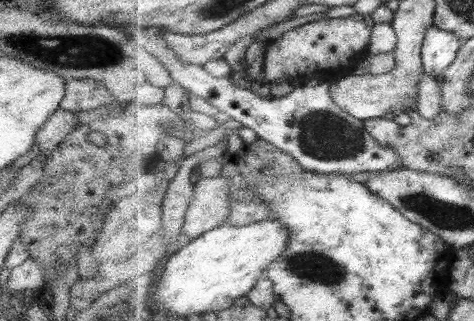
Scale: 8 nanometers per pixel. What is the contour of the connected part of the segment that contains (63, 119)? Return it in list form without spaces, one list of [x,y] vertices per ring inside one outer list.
[[[58,107],[58,110],[50,115],[42,129],[36,133],[38,156],[51,154],[70,132],[80,126],[78,113]]]

